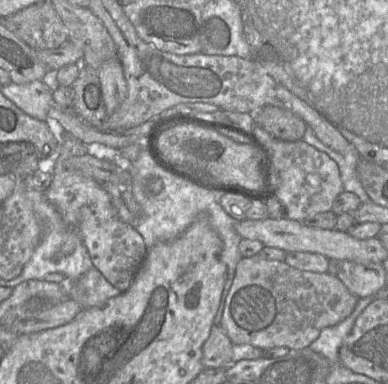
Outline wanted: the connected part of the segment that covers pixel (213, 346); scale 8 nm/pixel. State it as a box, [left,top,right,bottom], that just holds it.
[202,325,233,368]

